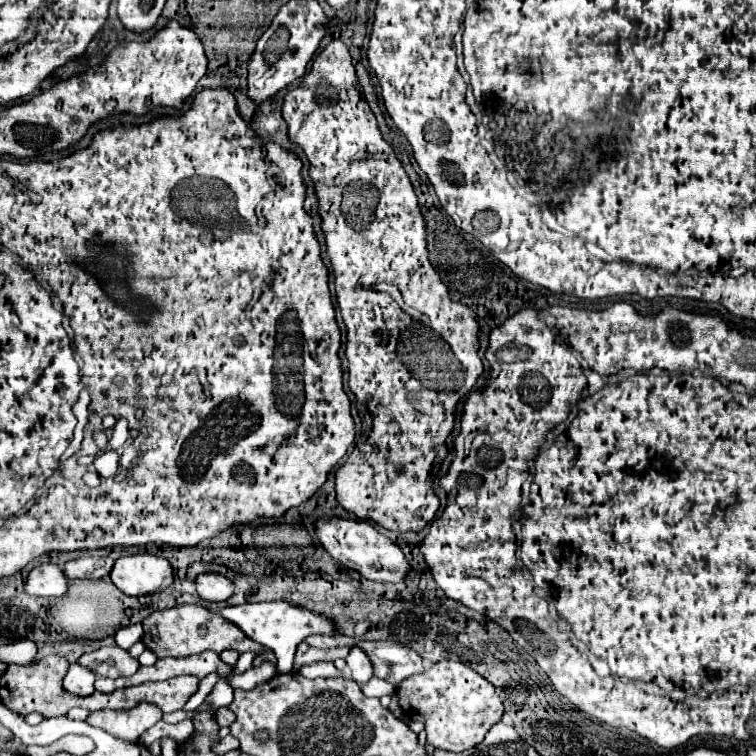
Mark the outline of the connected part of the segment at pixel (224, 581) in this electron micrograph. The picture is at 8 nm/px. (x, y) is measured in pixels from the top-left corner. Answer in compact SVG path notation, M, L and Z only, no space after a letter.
M200 574L196 578L196 588L202 600L226 602L234 594L234 582L222 574Z

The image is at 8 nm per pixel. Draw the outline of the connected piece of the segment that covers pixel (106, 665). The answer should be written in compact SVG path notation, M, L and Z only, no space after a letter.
M104 646L90 654L84 654L78 660L82 666L94 670L100 676L106 678L118 678L118 676L132 676L140 668L138 658L130 656L120 646Z

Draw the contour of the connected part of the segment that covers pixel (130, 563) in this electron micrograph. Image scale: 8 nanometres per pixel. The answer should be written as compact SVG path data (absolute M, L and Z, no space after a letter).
M120 556L110 572L110 580L128 596L146 596L166 590L174 580L174 568L162 556Z

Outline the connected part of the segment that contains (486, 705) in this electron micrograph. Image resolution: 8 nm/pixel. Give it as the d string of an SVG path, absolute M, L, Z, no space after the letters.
M442 660L430 670L406 678L396 688L396 696L404 716L426 724L428 744L450 752L464 752L478 746L504 714L496 688L470 666L454 660Z

